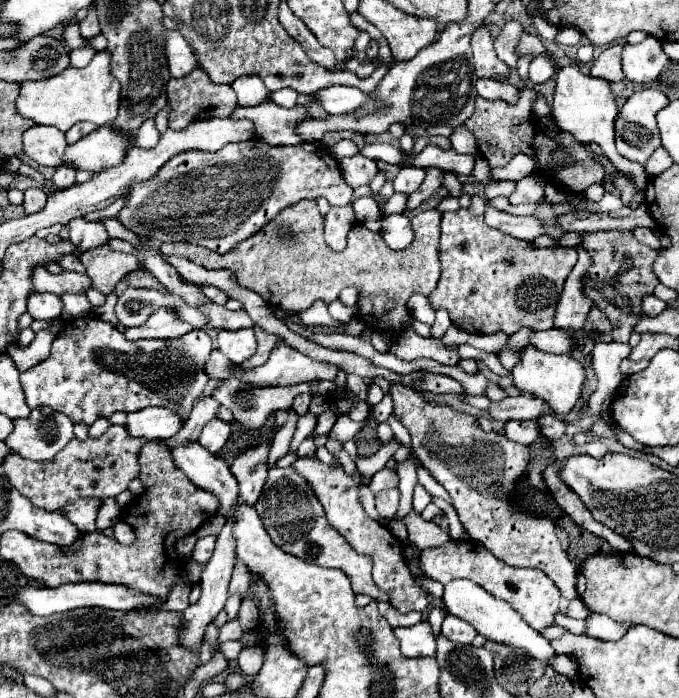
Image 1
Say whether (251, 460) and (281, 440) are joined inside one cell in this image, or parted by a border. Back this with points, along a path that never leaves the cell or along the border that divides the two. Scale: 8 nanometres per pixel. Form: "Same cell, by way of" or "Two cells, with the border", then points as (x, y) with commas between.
Two cells, with the border (268, 470), (268, 468), (266, 467), (266, 463), (269, 455), (269, 450), (272, 444), (271, 438)

